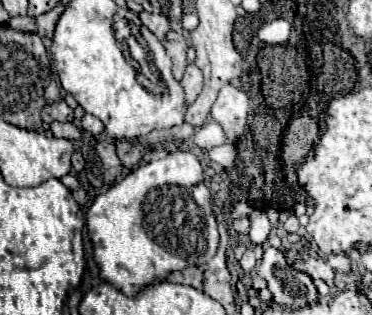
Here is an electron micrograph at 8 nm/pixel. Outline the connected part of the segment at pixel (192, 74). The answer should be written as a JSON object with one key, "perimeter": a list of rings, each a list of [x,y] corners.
{"perimeter":[[[189,63],[185,69],[185,75],[181,79],[181,85],[185,89],[187,95],[187,103],[193,103],[197,99],[197,95],[203,89],[203,77],[201,77],[201,69],[197,69],[195,63]]]}

